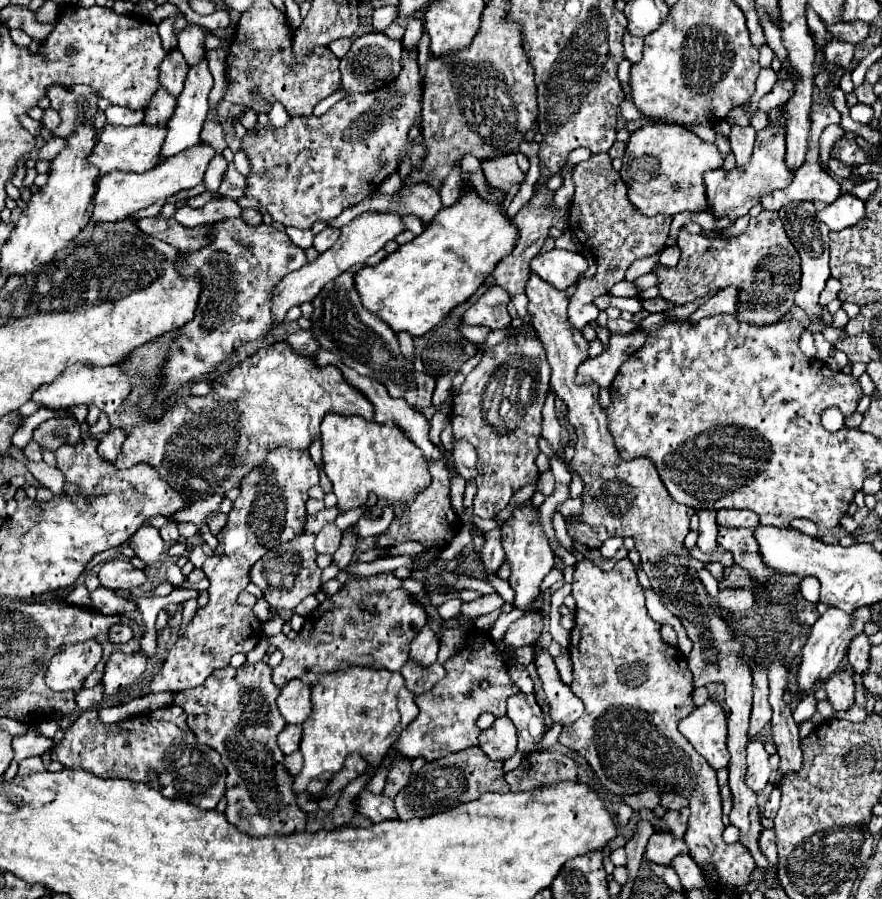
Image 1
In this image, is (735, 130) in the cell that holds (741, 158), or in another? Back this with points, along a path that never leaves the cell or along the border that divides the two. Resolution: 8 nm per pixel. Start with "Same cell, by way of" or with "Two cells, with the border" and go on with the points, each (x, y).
Same cell, by way of (735, 144)

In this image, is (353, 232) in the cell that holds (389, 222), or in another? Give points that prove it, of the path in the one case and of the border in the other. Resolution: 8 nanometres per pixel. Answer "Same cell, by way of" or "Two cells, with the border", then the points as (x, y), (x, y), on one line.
Same cell, by way of (371, 224)

